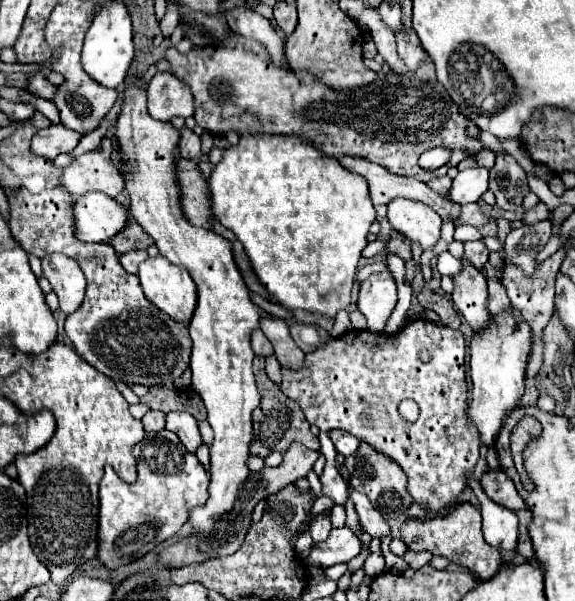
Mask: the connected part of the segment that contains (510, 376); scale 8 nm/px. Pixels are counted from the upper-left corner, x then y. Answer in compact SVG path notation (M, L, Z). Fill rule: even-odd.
M519 311L501 313L491 317L487 331L475 333L471 339L471 383L473 401L467 409L469 427L477 429L479 441L491 447L511 411L519 407L525 393L525 367L531 351L531 331Z

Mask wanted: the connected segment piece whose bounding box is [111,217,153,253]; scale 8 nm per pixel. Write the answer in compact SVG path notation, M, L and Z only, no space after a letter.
M129 217L129 223L125 225L125 229L121 229L113 239L111 245L115 247L117 253L125 253L129 249L147 249L149 245L153 245L153 239L143 231L143 227Z

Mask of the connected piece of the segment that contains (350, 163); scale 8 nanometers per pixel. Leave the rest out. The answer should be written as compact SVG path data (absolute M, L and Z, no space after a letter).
M343 155L343 157L339 157L339 163L345 169L359 173L367 179L367 183L371 187L371 201L375 205L389 205L393 199L405 197L405 199L421 201L421 203L433 207L441 215L441 219L457 219L459 217L457 203L443 199L439 193L431 191L425 183L421 183L417 179L393 175L391 171L385 171L385 167L371 163L367 159L361 159L361 157Z

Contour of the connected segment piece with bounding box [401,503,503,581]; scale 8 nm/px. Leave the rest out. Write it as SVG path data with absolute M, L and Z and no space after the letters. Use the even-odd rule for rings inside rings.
M471 503L457 505L449 515L435 517L429 521L405 521L401 525L401 539L413 551L429 551L433 555L443 555L449 561L467 567L479 581L491 579L501 567L501 555L497 549L485 543L481 533L481 513Z

